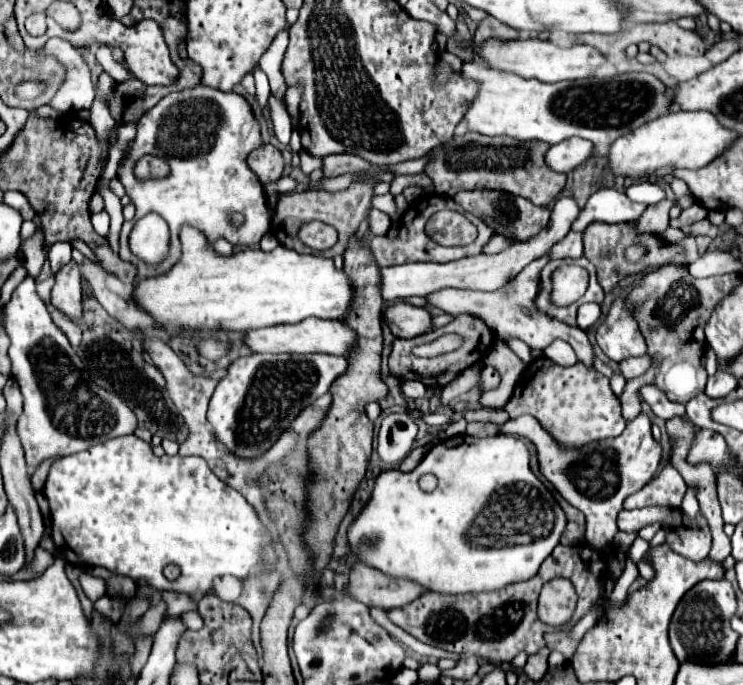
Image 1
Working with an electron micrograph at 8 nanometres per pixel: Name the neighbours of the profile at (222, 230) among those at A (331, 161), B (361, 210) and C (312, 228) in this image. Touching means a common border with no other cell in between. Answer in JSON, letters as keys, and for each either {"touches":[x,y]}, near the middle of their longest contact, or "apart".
{"A":"apart","B":{"touches":[269,221]},"C":"apart"}

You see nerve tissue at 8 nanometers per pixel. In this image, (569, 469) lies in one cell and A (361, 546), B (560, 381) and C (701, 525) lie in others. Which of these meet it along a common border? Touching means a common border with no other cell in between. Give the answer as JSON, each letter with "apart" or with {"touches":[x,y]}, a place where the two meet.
{"A":{"touches":[512,434]},"B":{"touches":[560,442]},"C":{"touches":[616,518]}}

